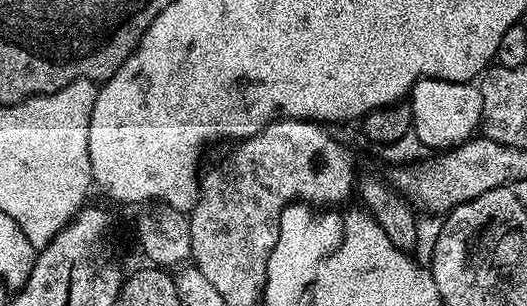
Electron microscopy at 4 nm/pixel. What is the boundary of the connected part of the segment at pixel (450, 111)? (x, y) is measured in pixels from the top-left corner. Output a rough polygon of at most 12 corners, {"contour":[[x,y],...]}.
{"contour":[[420,79],[408,105],[422,148],[444,153],[478,134],[476,82]]}

